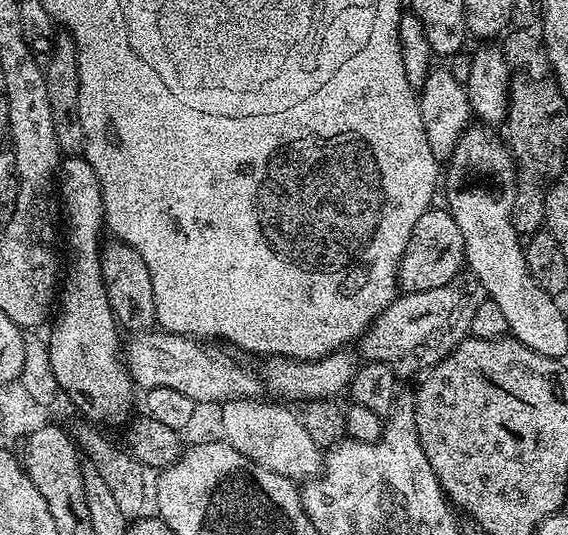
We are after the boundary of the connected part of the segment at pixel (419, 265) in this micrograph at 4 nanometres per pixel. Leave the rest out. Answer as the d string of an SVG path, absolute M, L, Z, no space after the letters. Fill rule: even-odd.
M431 207L424 215L420 215L416 227L412 227L412 239L408 239L408 247L398 265L401 292L415 293L432 291L432 287L444 287L463 272L465 260L464 235L460 235L456 219L452 219L449 209L445 207Z

